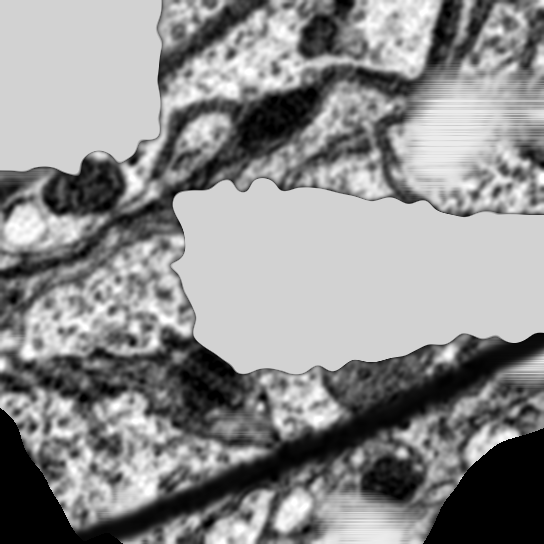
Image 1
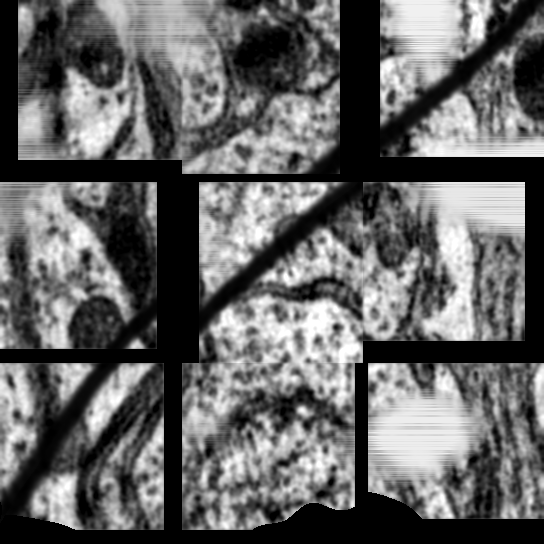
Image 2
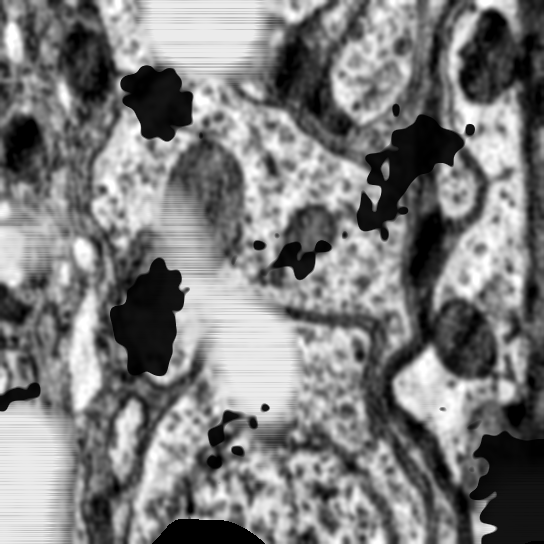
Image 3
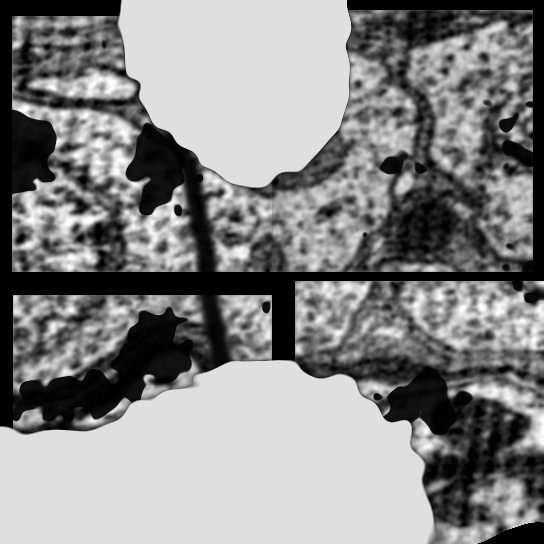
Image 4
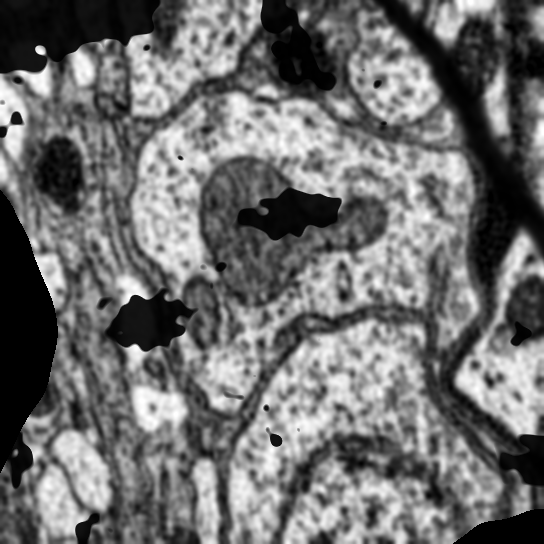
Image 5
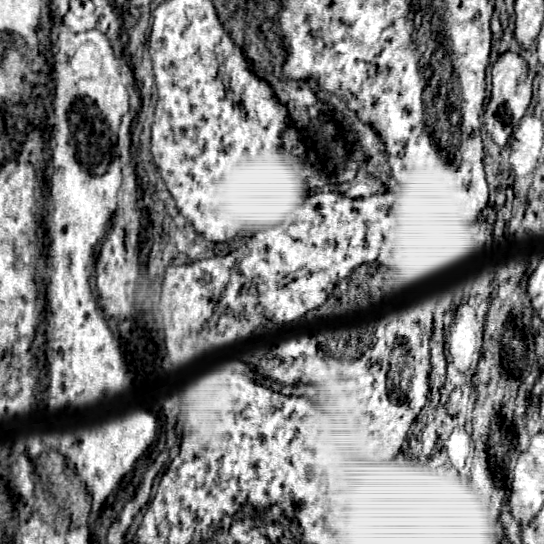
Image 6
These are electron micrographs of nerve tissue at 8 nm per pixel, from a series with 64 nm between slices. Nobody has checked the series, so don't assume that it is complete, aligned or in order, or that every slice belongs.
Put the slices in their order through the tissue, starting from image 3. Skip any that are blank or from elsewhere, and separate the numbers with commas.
3, 4, 2, 5, 1, 6

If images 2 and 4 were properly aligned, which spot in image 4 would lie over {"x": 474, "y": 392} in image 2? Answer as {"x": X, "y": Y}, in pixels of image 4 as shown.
{"x": 91, "y": 57}

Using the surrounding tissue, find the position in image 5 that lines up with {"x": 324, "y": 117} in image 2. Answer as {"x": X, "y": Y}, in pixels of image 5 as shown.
{"x": 273, "y": 124}

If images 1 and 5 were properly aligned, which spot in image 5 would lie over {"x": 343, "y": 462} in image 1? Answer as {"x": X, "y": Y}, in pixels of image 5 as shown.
{"x": 91, "y": 137}

